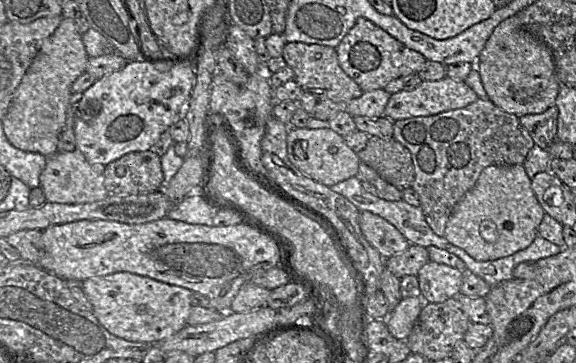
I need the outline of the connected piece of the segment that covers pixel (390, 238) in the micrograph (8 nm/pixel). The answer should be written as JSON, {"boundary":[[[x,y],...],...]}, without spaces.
{"boundary":[[[359,211],[359,225],[366,240],[384,259],[403,253],[410,246],[394,225],[370,211]]]}

